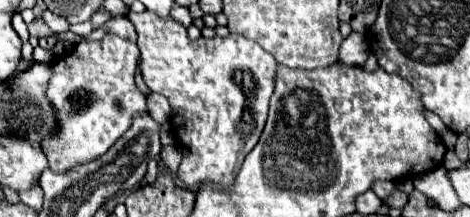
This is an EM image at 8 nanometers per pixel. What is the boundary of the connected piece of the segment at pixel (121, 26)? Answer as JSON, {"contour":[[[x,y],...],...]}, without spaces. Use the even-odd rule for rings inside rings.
{"contour":[[[116,16],[110,21],[104,23],[100,28],[91,32],[86,40],[100,40],[107,32],[117,34],[121,38],[136,42],[137,33],[132,25],[131,21],[127,17]]]}

